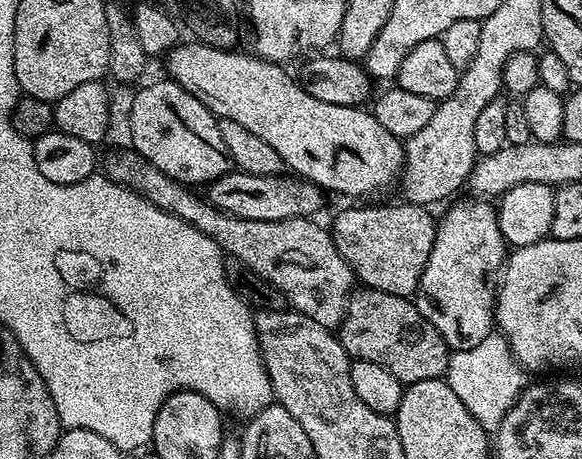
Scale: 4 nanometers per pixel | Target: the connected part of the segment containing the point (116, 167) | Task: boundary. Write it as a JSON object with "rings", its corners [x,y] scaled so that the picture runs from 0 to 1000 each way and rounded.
{"rings":[[[194,325],[189,336],[192,338],[180,353],[177,346],[175,370],[192,394],[201,397],[206,405],[222,405],[234,420],[244,423],[251,436],[258,436],[258,444],[306,471],[306,479],[320,479],[320,488],[326,488],[333,497],[340,497],[340,505],[361,514],[361,523],[368,523],[368,532],[375,532],[380,547],[393,564],[414,571],[418,580],[428,580],[443,601],[450,601],[464,619],[471,619],[471,627],[478,627],[488,638],[493,664],[500,673],[509,675],[514,684],[533,688],[533,697],[555,710],[582,712],[591,693],[591,675],[598,669],[600,647],[608,632],[608,621],[605,623],[608,599],[595,575],[595,566],[588,566],[569,508],[558,495],[555,501],[546,486],[536,484],[543,479],[534,473],[493,475],[491,479],[411,475],[368,453],[359,444],[356,429],[344,425],[342,431],[337,425],[342,420],[332,407],[320,405],[314,397],[302,397],[292,383],[285,383],[285,375],[259,362],[246,340],[229,325]]]}

